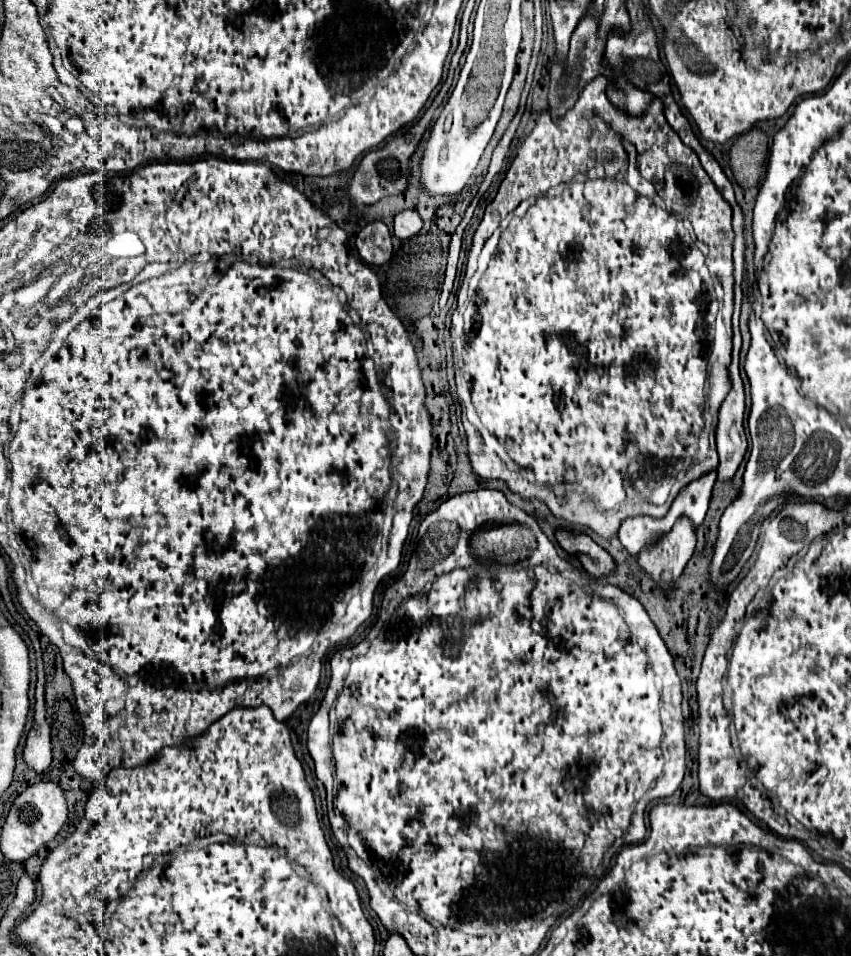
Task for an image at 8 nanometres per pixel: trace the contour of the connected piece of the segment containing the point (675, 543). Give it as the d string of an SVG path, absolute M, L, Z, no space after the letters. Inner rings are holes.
M680 518L670 532L662 534L654 546L638 554L638 564L654 578L654 582L668 590L682 574L686 562L692 558L696 546L696 530L688 518Z

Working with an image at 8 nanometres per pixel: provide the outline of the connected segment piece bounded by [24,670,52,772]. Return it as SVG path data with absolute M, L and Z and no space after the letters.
M38 672L36 682L36 704L34 704L34 726L26 736L24 760L36 772L46 772L52 763L51 726L46 722L44 706L44 674Z

